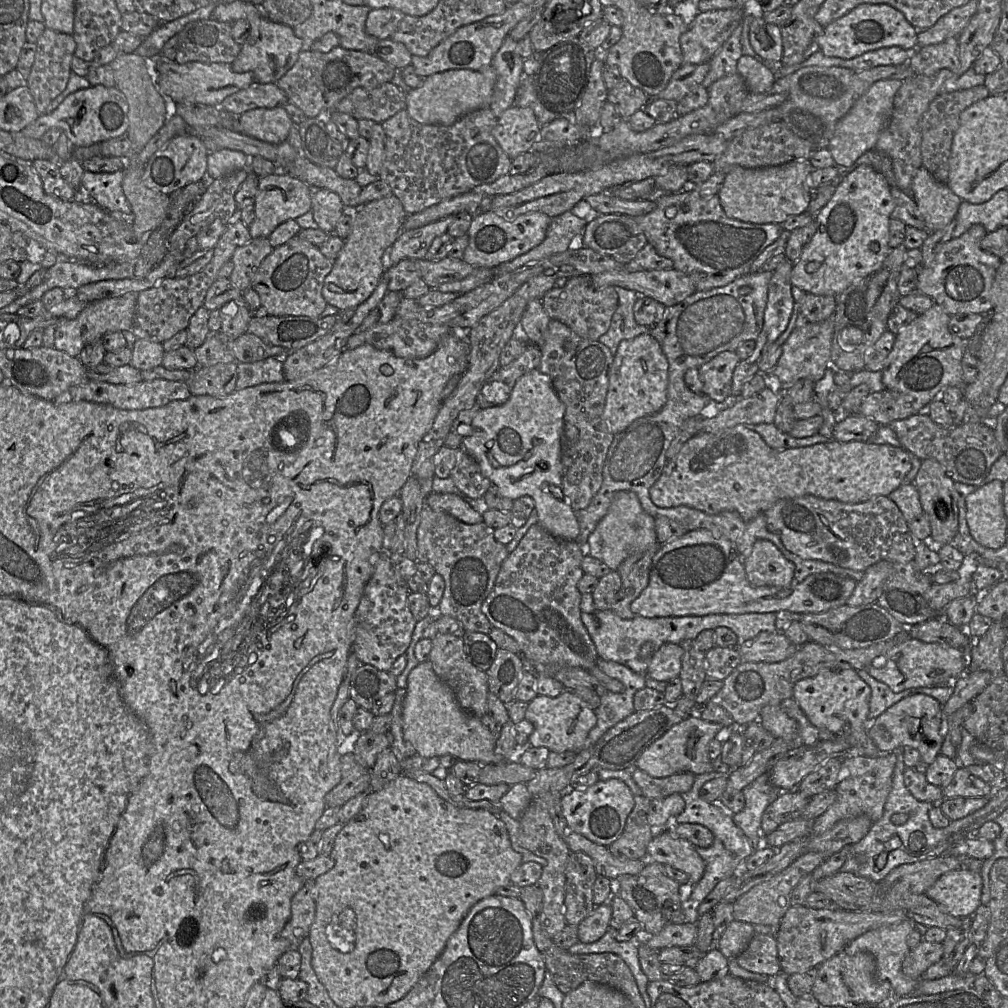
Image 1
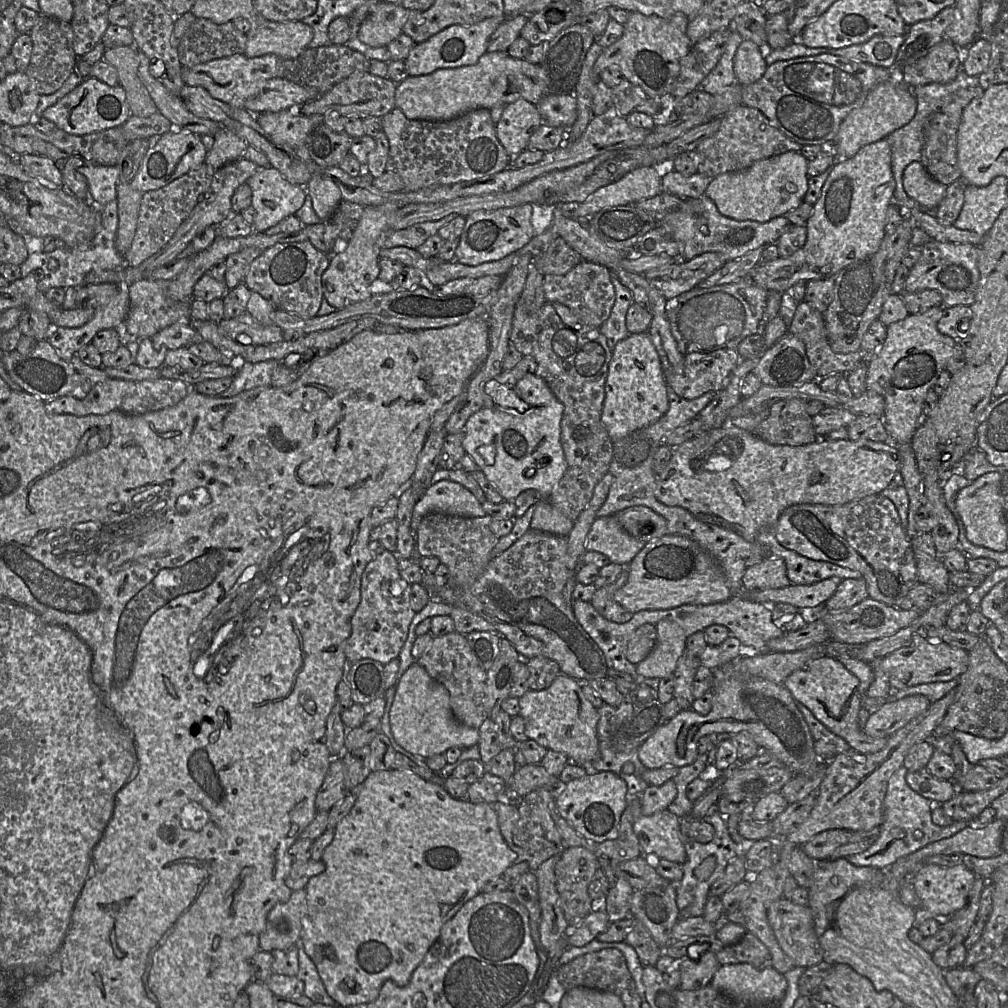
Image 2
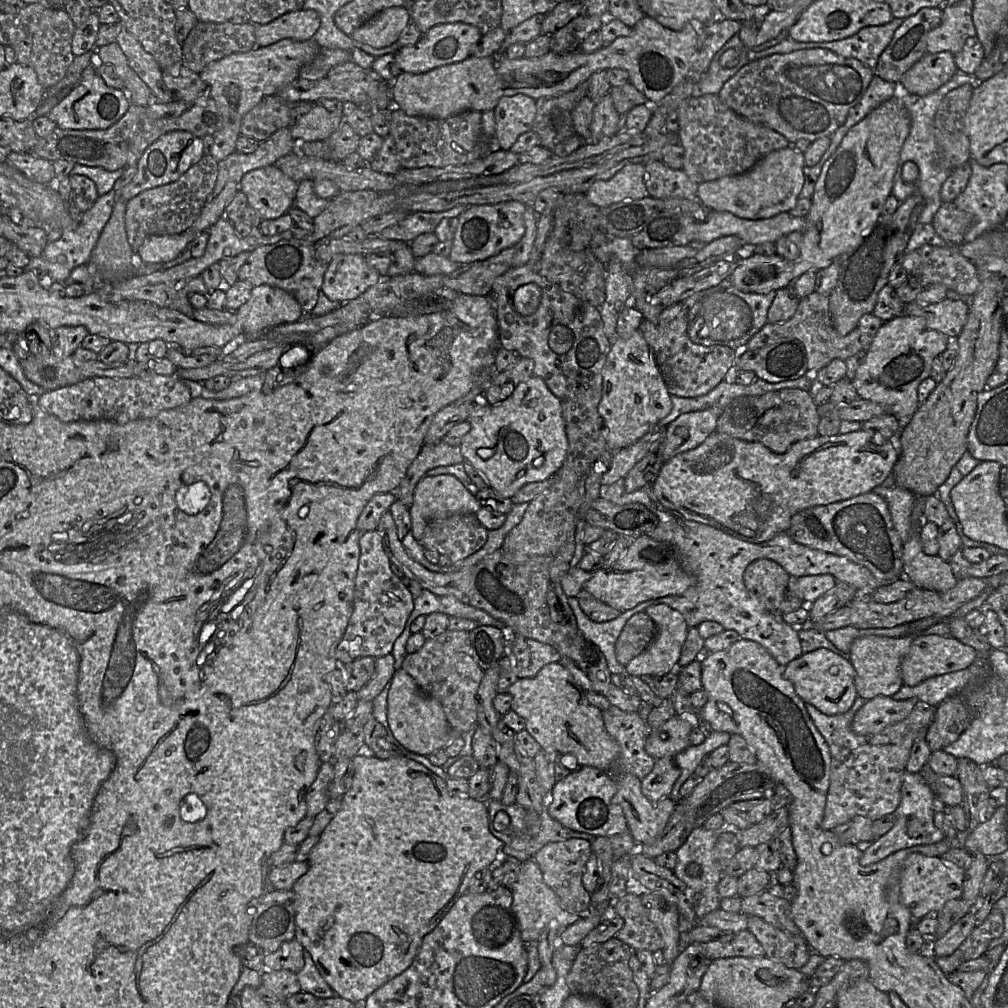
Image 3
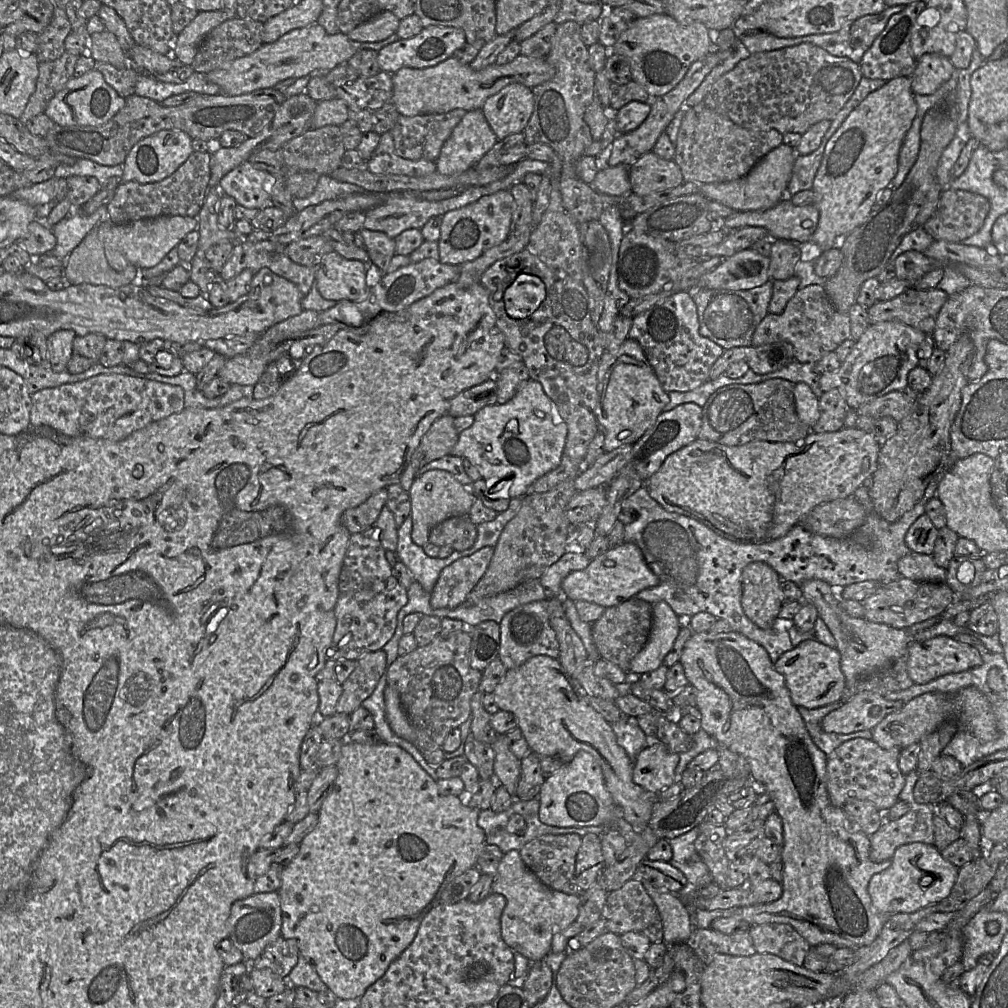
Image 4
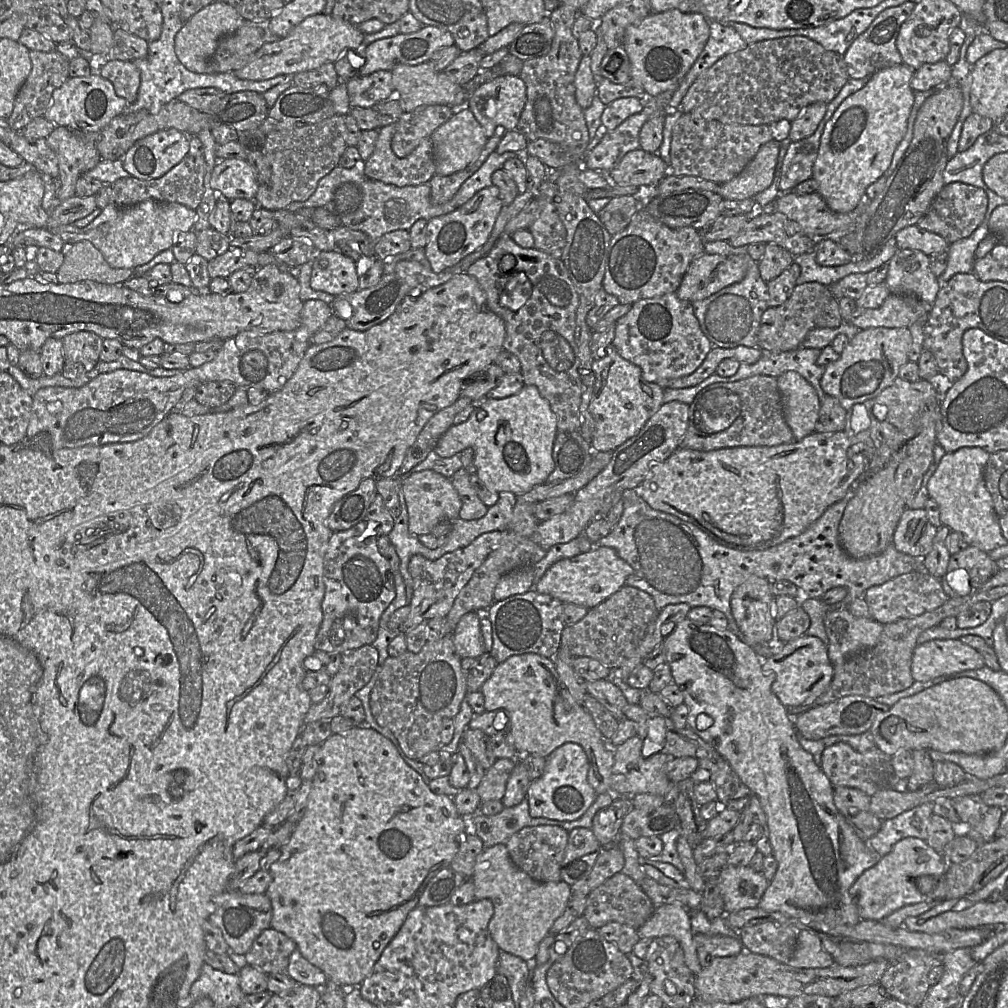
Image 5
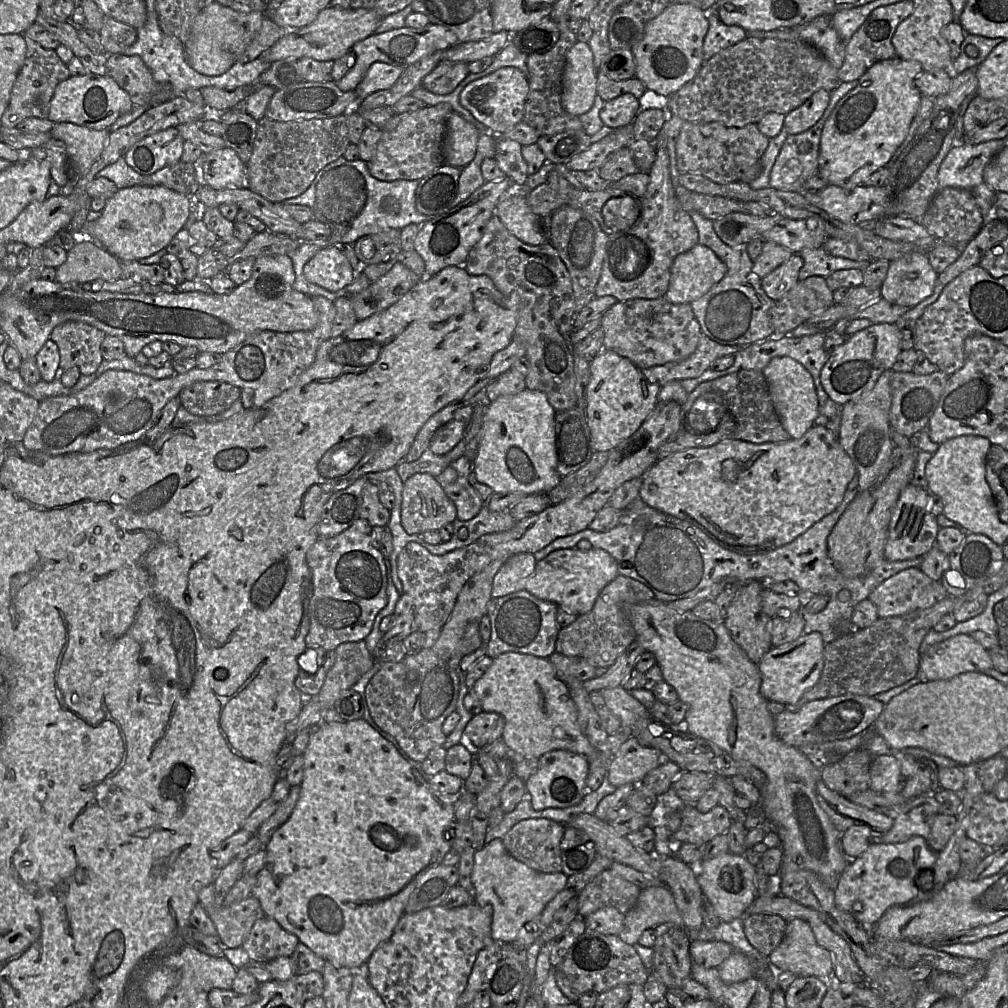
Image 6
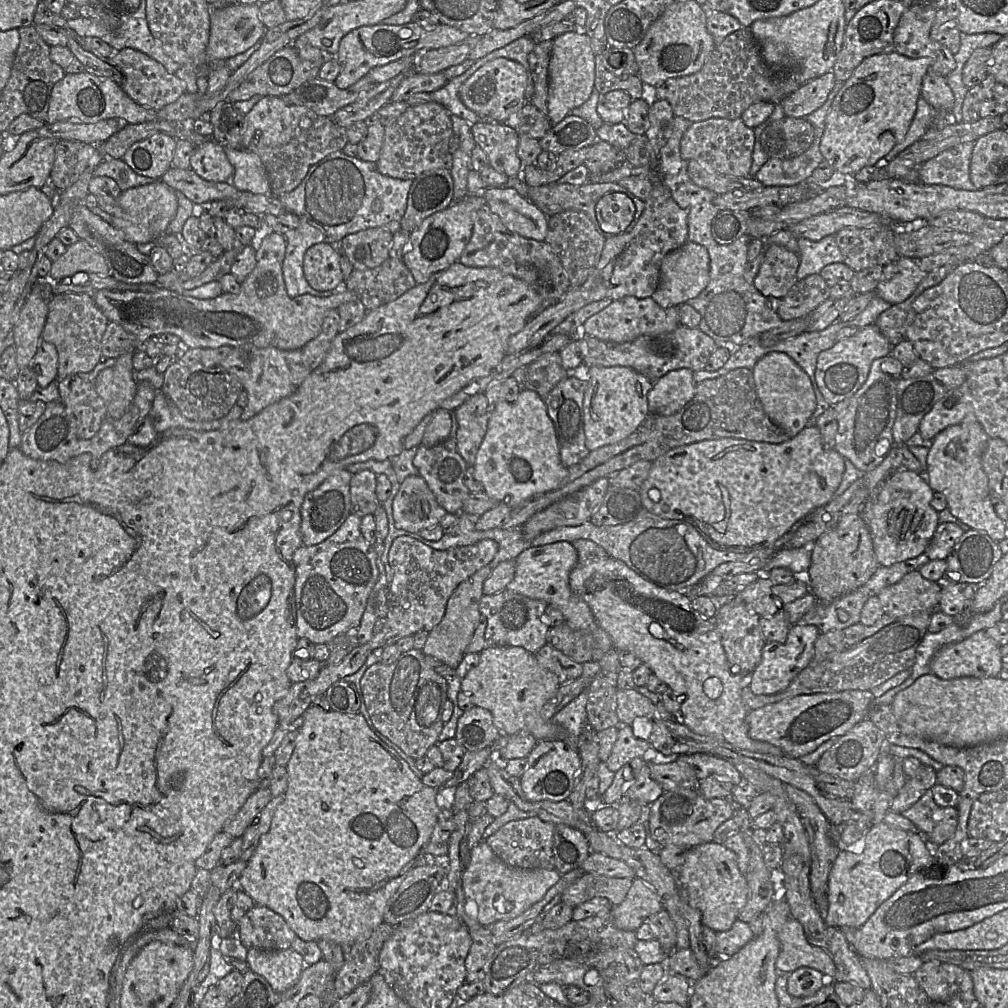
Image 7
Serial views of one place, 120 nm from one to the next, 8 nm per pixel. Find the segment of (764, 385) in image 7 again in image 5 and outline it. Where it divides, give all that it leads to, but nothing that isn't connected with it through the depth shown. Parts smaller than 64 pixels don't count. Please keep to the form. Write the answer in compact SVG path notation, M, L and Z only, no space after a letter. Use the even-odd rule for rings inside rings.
M787 371L777 377L785 420L796 440L815 432L820 400L816 390L799 373Z

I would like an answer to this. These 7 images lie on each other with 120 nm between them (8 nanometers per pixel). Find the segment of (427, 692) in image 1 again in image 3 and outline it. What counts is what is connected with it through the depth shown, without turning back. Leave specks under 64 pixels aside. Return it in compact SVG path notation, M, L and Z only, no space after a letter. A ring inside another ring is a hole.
M404 670L394 672L387 696L387 722L394 738L407 750L429 755L445 749L464 733L455 731L448 723L441 703L424 694L413 678Z

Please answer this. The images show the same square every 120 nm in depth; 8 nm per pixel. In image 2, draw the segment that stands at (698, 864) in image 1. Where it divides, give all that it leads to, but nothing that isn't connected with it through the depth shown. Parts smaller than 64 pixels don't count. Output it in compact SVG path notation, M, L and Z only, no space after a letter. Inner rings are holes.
M668 809L650 816L641 814L633 825L643 854L655 854L679 864L685 863L686 837L682 834L682 819Z

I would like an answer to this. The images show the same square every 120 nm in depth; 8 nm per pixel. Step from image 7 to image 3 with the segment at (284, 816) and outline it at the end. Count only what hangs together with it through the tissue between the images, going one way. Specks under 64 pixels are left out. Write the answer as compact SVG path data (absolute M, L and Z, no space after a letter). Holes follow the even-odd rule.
M357 754L352 761L354 776L351 788L341 798L339 811L312 848L308 859L307 873L298 879L292 890L296 895L294 939L299 941L303 948L310 953L320 975L335 995L356 1003L365 1000L376 989L401 974L412 964L419 952L423 938L439 924L456 901L467 893L474 874L501 862L503 842L496 838L489 829L489 813L486 802L450 794L445 781L422 764L404 755L380 759L374 755Z

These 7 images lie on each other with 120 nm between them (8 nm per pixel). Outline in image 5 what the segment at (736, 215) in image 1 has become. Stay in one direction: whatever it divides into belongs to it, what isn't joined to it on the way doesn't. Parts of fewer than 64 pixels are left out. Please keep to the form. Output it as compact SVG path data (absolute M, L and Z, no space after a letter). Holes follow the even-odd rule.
M775 140L764 144L743 171L732 180L721 184L717 193L724 200L754 198L772 184L779 151L780 143Z

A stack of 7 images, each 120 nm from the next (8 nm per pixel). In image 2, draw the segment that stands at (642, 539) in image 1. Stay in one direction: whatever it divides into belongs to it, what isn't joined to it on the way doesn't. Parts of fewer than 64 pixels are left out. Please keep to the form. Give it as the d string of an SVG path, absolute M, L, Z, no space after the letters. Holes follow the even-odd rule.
M615 515L596 517L586 536L584 548L604 554L611 563L628 566L646 543L628 534Z

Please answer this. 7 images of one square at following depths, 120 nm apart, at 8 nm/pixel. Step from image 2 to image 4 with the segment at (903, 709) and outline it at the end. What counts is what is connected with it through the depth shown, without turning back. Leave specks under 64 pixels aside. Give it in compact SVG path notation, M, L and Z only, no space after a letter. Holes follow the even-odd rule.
M864 691L837 710L828 713L821 721L821 728L827 733L850 734L872 730L888 714L899 711L905 702L887 700L884 696Z

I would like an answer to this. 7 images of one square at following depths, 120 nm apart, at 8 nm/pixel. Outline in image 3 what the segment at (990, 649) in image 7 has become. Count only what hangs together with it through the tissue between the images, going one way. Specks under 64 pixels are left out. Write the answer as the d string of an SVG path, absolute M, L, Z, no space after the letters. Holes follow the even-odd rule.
M916 635L902 660L903 685L915 686L931 677L968 668L976 659L977 651L952 636Z

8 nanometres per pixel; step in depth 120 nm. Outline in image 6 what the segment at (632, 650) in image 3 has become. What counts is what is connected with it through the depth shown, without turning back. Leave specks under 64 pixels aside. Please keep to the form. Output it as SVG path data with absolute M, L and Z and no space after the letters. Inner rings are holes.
M618 575L598 595L593 608L559 630L555 651L565 656L584 659L595 668L608 668L636 641L636 632L628 618L628 608L655 598L654 593L643 583Z

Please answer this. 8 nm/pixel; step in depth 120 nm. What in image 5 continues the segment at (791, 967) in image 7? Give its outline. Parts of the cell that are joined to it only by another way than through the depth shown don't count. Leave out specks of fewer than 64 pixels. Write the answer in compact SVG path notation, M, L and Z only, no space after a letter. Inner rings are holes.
M801 929L797 945L788 965L795 968L826 968L834 964L832 955L825 950L821 938L815 932Z

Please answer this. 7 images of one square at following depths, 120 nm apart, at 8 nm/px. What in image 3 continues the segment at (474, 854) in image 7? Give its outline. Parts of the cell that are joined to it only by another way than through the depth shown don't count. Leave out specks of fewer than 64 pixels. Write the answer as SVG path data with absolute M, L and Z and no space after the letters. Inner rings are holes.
M533 858L521 862L517 881L508 888L513 894L512 909L517 916L524 943L538 941L544 929L561 931L580 918L577 914L570 913L561 906L555 892L543 880L541 869Z

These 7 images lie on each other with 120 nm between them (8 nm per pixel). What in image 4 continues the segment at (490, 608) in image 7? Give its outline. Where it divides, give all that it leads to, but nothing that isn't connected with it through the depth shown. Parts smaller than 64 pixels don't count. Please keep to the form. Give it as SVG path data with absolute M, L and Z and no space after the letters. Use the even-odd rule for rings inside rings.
M547 599L514 608L504 615L499 627L500 648L498 659L508 670L517 668L528 659L538 655L558 659L560 654L559 643L549 623Z

